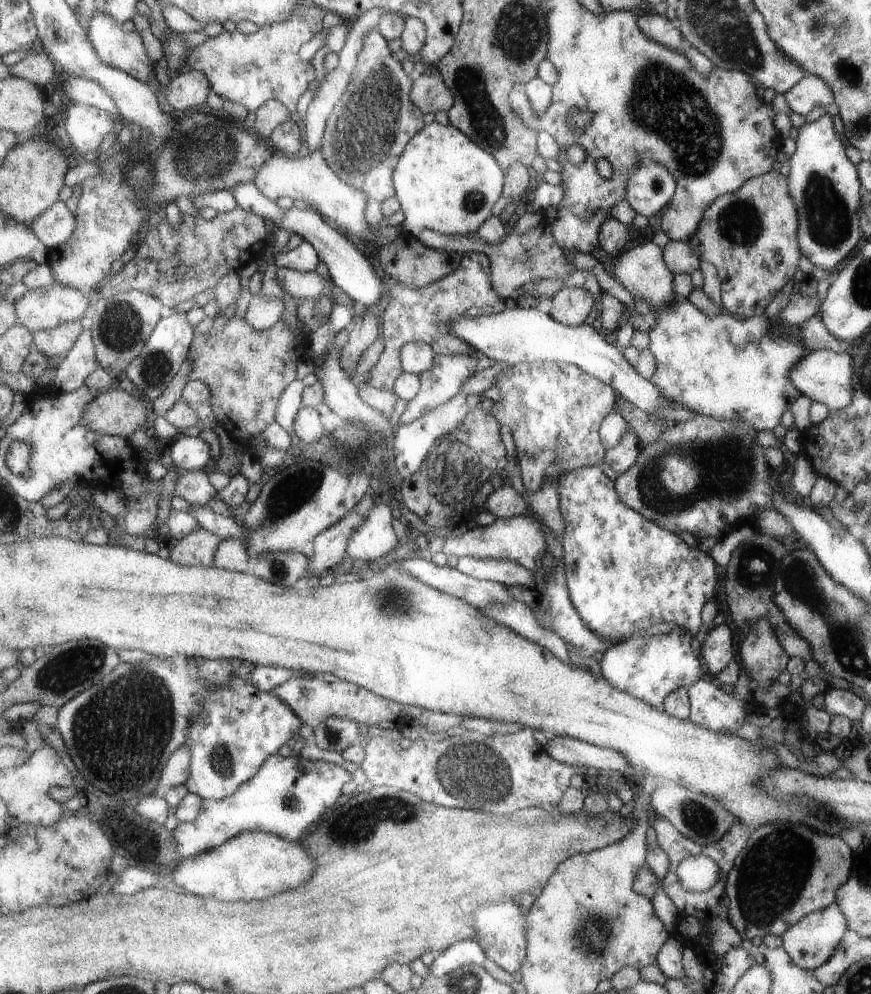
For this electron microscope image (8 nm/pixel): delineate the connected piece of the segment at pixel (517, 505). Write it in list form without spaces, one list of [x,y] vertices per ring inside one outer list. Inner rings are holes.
[[[503,485],[497,489],[486,502],[485,508],[493,511],[498,517],[514,517],[533,512],[523,494],[511,485]]]

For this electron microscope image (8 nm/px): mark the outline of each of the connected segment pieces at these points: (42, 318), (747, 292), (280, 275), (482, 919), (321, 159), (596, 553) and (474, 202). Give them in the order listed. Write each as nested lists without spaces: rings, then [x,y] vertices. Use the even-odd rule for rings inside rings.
[[[57,281],[38,289],[29,289],[25,296],[15,301],[19,324],[25,325],[33,333],[41,329],[58,327],[66,322],[79,321],[91,309],[90,306],[91,297],[89,298],[88,293]]]
[[[771,169],[765,174],[759,175],[754,179],[749,179],[745,184],[742,184],[736,191],[718,196],[715,199],[715,204],[711,204],[711,208],[707,208],[707,216],[703,216],[703,224],[699,224],[699,232],[694,232],[687,244],[692,248],[692,251],[698,256],[700,261],[707,261],[710,265],[716,268],[720,280],[720,306],[724,312],[735,315],[739,318],[749,318],[752,316],[759,316],[765,310],[770,300],[783,288],[792,286],[792,276],[795,272],[797,261],[801,256],[797,241],[796,230],[798,227],[797,211],[791,197],[789,196],[786,177],[781,173]]]
[[[281,267],[278,269],[277,278],[282,288],[297,299],[329,296],[334,305],[343,293],[346,294],[330,276],[325,280],[316,271],[301,272]]]
[[[514,901],[485,903],[477,907],[474,914],[474,925],[478,930],[475,941],[487,951],[490,960],[515,977],[518,977],[522,970],[528,949],[526,916],[526,910]]]
[[[322,150],[308,153],[301,158],[282,153],[273,155],[263,164],[254,183],[272,201],[281,197],[291,197],[295,200],[302,199],[311,208],[317,210],[332,222],[346,236],[357,236],[357,238],[365,238],[365,240],[372,238],[373,228],[366,219],[366,208],[369,200],[367,193],[344,181],[330,167],[330,164],[327,164]]]
[[[599,464],[560,473],[556,480],[560,507],[566,520],[564,532],[564,565],[567,588],[583,622],[602,637],[621,641],[634,633],[663,622],[685,627],[695,635],[700,626],[699,612],[715,592],[715,562],[698,548],[683,543],[677,534],[651,522],[635,509],[629,508],[619,496],[615,481]]]
[[[433,121],[407,145],[394,172],[396,197],[406,214],[403,231],[418,234],[422,230],[433,229],[446,235],[475,236],[479,227],[496,213],[497,204],[503,198],[505,184],[506,171],[490,152],[455,126]]]

